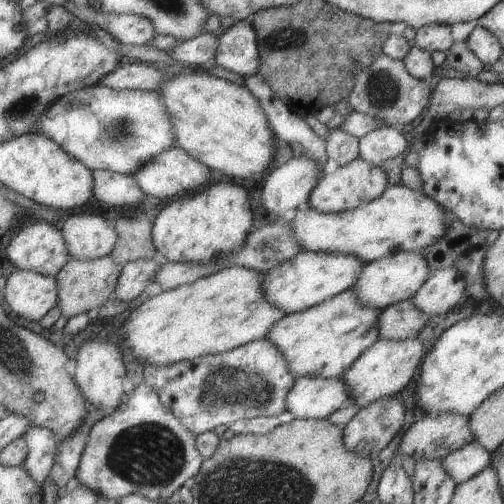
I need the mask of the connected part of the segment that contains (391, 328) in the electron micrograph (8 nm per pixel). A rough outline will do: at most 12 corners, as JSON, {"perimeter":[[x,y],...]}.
{"perimeter":[[413,298],[380,311],[380,340],[414,340],[427,316]]}

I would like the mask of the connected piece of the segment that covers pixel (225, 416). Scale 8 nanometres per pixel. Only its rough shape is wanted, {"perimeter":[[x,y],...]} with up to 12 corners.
{"perimeter":[[270,340],[144,366],[198,436],[287,410],[295,376]]}

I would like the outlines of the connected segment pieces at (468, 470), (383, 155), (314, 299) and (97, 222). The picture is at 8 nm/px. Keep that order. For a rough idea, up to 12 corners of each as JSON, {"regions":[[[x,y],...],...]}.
{"regions":[[[474,440],[451,452],[442,468],[456,484],[482,472],[491,453]],[[397,127],[359,137],[366,162],[382,164],[408,151]],[[300,251],[264,272],[262,290],[286,315],[352,287],[363,263]],[[72,214],[61,226],[78,260],[110,255],[118,234],[104,216]]]}

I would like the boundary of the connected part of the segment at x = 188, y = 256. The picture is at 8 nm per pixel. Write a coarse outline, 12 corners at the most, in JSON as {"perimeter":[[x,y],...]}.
{"perimeter":[[230,182],[174,198],[152,227],[159,258],[210,262],[254,230]]}

